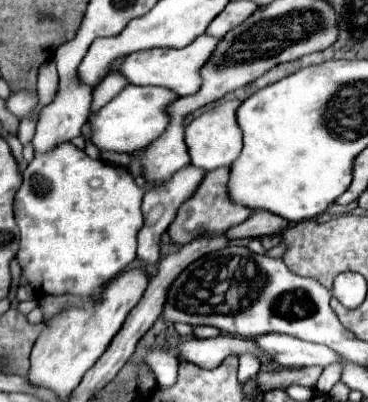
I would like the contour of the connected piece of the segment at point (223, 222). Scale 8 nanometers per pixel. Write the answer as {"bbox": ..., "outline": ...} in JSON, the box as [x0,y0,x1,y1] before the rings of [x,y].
{"bbox":[167,168,251,246],"outline":[[[217,168],[205,174],[203,182],[199,184],[199,190],[195,190],[195,194],[191,198],[187,198],[187,202],[183,202],[183,206],[179,208],[175,220],[171,222],[167,234],[171,238],[171,242],[175,242],[177,246],[183,246],[187,242],[191,242],[193,238],[199,236],[215,236],[215,234],[225,234],[231,226],[237,226],[239,222],[243,222],[251,210],[245,206],[237,206],[227,198],[227,178],[229,178],[229,168]]]}

